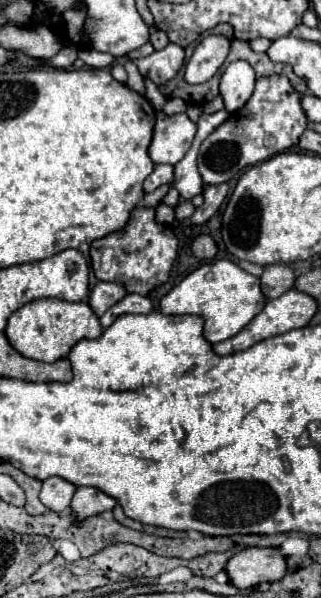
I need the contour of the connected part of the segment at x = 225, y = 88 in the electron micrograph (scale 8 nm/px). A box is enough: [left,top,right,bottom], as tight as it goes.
[219,61,255,113]

